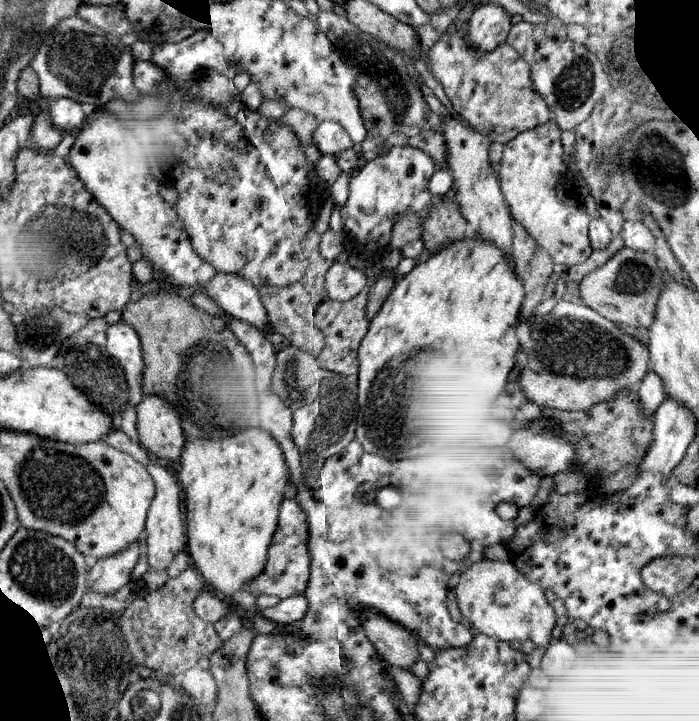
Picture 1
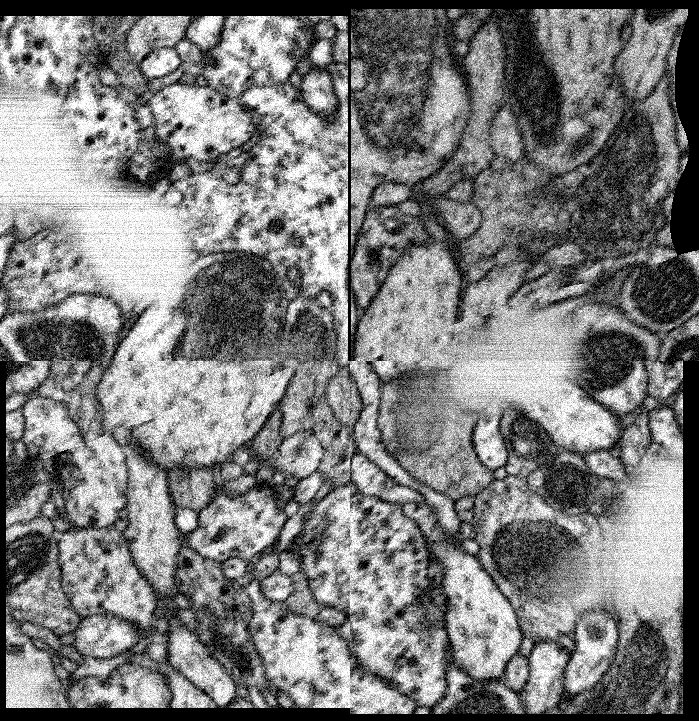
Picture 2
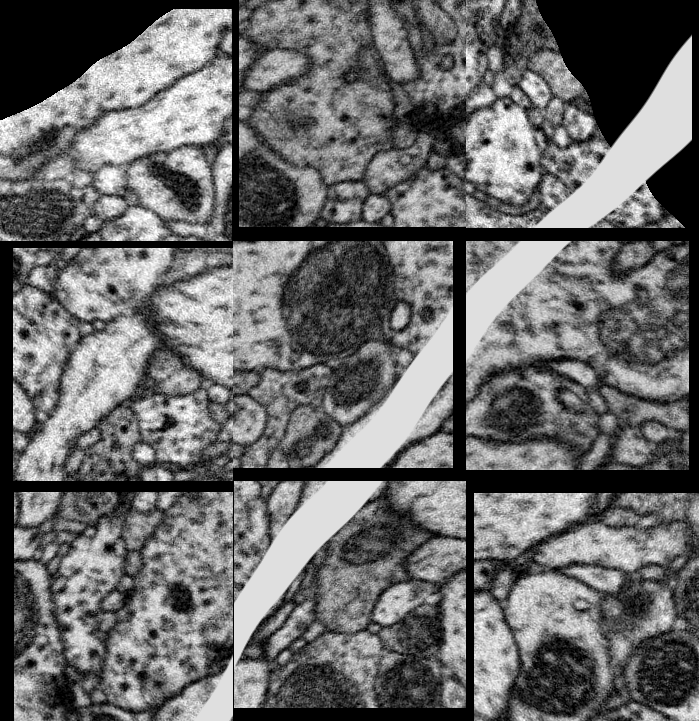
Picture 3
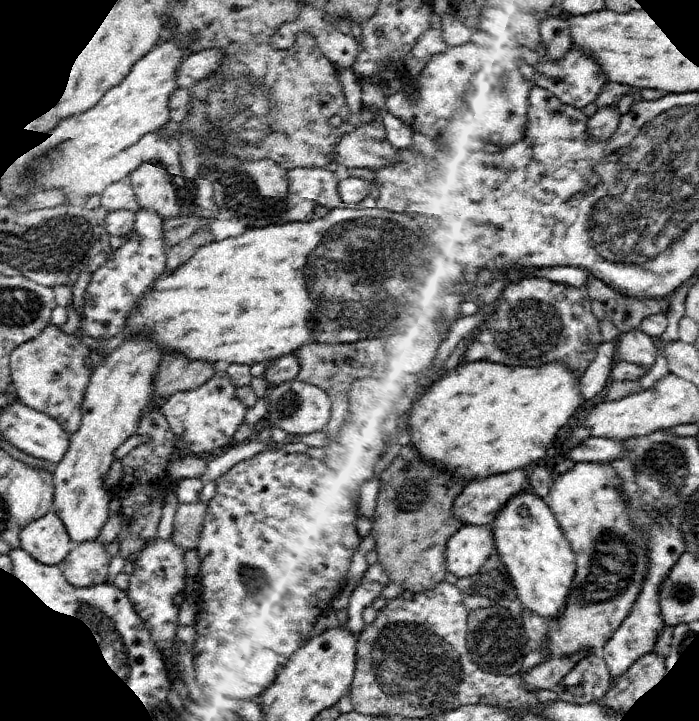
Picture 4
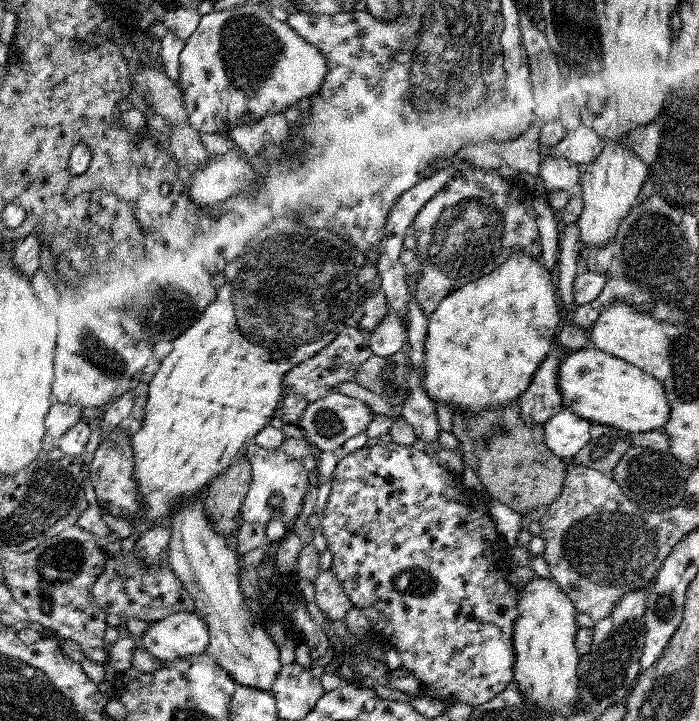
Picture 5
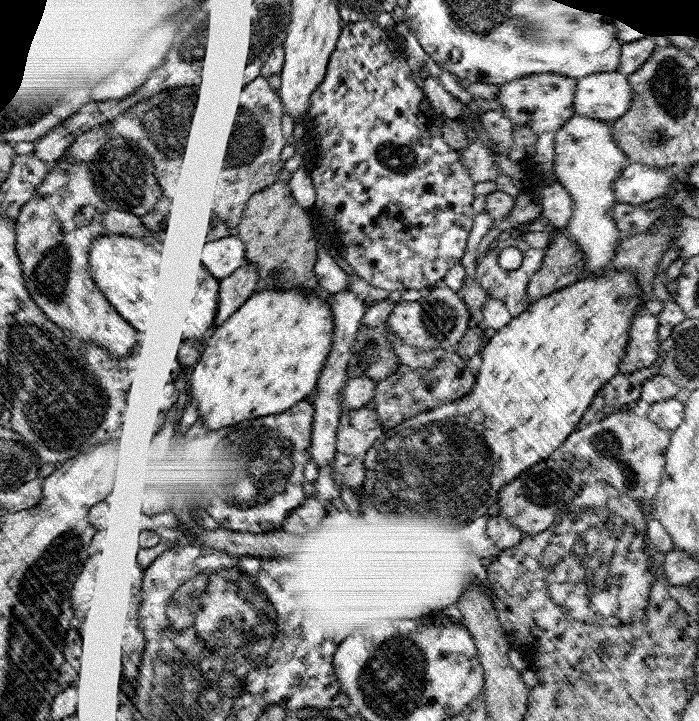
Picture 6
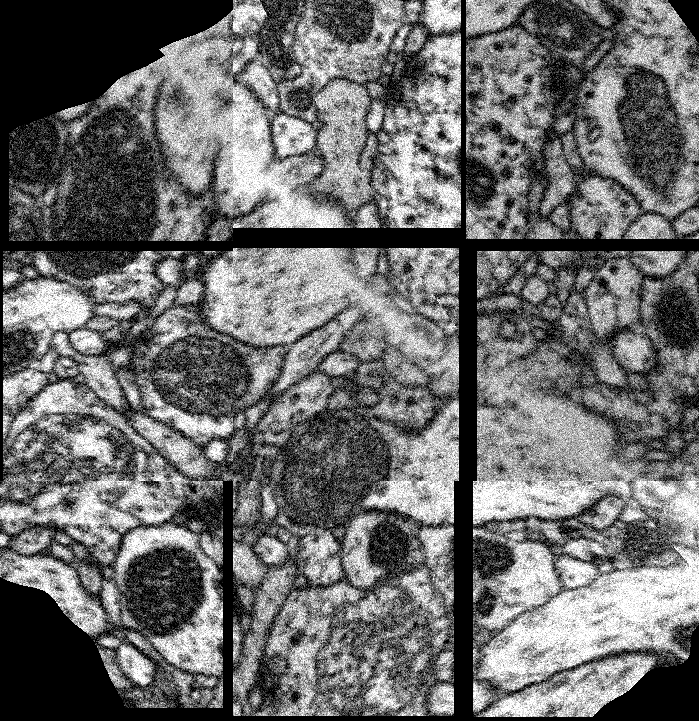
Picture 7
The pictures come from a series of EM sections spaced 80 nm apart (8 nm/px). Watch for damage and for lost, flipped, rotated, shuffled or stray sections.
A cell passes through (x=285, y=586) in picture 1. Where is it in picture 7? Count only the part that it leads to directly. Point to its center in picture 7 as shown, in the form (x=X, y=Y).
(x=196, y=381)

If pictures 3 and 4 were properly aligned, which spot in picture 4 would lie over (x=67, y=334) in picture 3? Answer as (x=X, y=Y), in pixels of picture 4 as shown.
(x=89, y=357)

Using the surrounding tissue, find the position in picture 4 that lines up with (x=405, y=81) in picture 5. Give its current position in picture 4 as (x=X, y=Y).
(x=567, y=182)

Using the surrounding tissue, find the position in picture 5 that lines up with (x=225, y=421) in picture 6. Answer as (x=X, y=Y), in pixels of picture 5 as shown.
(x=502, y=275)

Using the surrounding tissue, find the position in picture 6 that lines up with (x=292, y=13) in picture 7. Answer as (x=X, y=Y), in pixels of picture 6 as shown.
(x=143, y=162)

